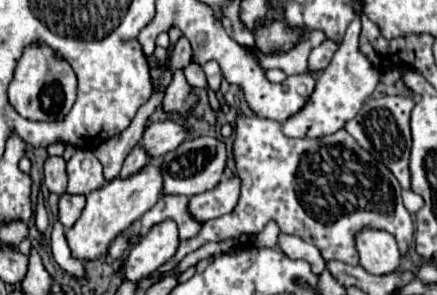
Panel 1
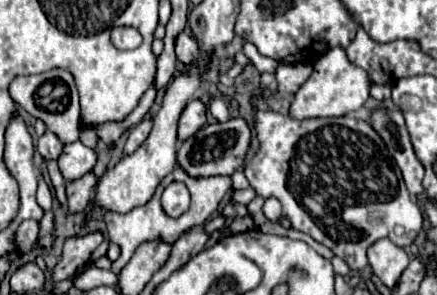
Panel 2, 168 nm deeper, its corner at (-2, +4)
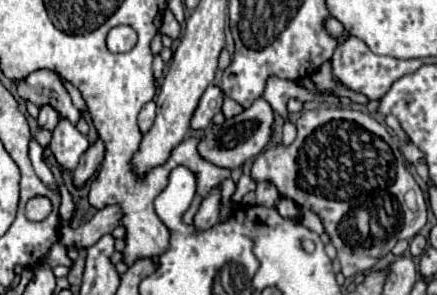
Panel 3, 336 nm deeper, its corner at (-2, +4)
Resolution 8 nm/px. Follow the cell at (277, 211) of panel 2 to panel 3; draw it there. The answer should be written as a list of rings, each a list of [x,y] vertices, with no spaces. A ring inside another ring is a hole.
[[[268,181],[264,183],[258,183],[258,189],[256,189],[256,205],[262,205],[262,207],[276,207],[280,201],[280,195],[276,191],[276,187]]]

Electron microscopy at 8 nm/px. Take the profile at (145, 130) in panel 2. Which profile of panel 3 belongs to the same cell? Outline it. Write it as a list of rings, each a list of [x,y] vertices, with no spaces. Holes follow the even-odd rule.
[[[150,101],[148,105],[144,105],[144,109],[142,109],[140,115],[138,115],[138,127],[140,127],[142,133],[146,133],[146,131],[152,127],[154,117],[156,117],[156,103]]]

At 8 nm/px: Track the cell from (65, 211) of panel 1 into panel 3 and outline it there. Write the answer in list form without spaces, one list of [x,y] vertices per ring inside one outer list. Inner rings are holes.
[[[98,139],[94,145],[90,145],[90,149],[84,153],[84,157],[80,159],[80,165],[72,171],[72,183],[76,189],[82,189],[86,185],[86,181],[98,171],[100,163],[104,159],[104,145]]]

